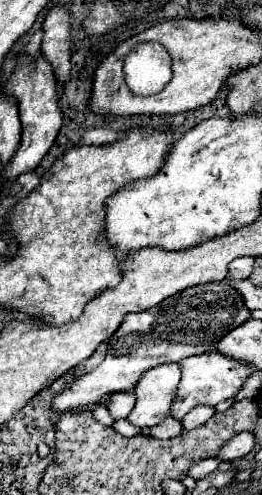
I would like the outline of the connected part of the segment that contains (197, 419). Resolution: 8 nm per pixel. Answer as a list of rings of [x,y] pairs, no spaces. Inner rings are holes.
[[[197,406],[195,410],[189,410],[189,414],[185,414],[185,418],[183,418],[183,428],[185,428],[185,430],[199,428],[199,426],[203,426],[213,414],[215,414],[215,406]]]

